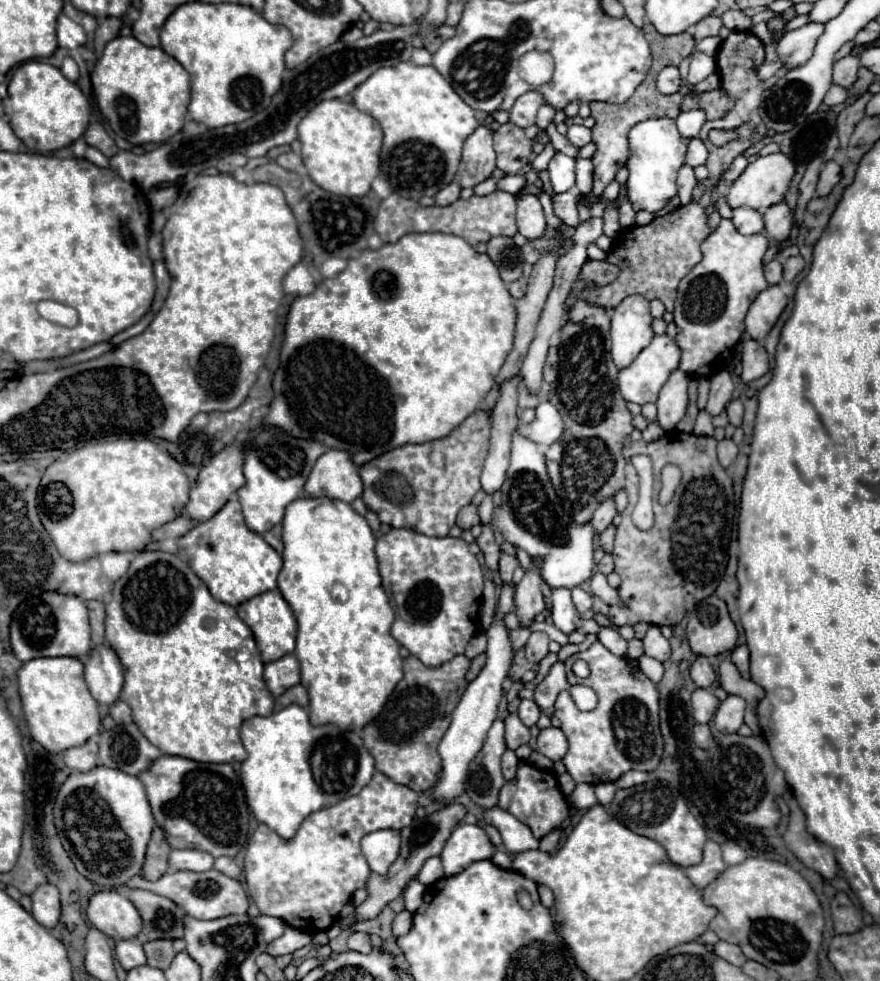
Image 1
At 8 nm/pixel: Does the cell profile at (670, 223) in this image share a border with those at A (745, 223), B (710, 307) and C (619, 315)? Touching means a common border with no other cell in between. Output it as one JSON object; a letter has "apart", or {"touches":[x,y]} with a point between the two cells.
{"A":"apart","B":{"touches":[690,270]},"C":{"touches":[627,296]}}

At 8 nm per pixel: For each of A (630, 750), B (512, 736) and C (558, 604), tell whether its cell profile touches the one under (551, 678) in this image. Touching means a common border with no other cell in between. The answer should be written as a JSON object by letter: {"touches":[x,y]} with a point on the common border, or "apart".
{"A":{"touches":[566,674]},"B":"apart","C":"apart"}

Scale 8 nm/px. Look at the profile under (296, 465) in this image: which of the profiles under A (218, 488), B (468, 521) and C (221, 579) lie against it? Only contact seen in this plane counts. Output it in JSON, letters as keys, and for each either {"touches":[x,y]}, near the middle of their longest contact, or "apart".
{"A":{"touches":[242,470]},"B":"apart","C":{"touches":[248,527]}}

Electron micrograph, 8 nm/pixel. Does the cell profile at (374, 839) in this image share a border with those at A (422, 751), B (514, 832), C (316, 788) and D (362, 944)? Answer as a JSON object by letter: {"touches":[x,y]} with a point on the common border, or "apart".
{"A":"apart","B":"apart","C":"apart","D":"apart"}

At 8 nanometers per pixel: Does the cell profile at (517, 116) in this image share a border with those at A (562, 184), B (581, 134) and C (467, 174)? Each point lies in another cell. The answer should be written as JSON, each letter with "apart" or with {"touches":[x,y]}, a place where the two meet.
{"A":"apart","B":"apart","C":"apart"}

